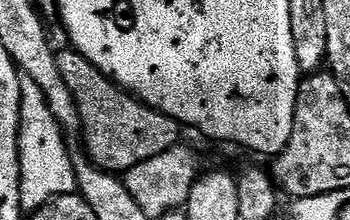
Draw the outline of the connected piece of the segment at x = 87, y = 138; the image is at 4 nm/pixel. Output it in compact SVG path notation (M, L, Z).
M65 47L64 50L59 50L56 62L58 71L62 71L62 79L66 81L66 87L70 89L70 95L74 95L78 103L87 156L100 169L123 175L130 167L138 167L138 163L146 163L146 159L154 159L154 155L170 151L181 140L182 126L179 121L141 103L140 98L133 97L114 84L112 78L98 71L90 59L75 49Z

